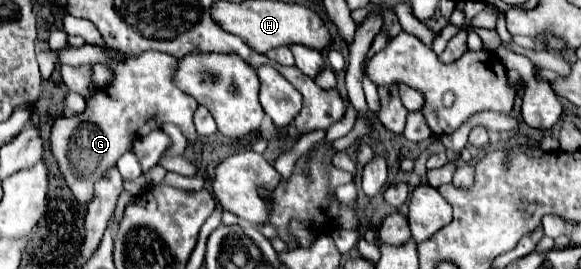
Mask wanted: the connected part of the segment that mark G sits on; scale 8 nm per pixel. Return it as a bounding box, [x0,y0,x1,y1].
[50,46,198,206]

